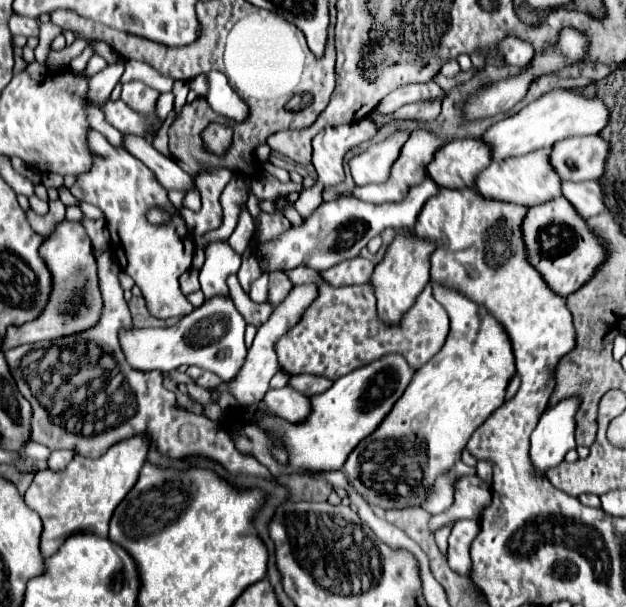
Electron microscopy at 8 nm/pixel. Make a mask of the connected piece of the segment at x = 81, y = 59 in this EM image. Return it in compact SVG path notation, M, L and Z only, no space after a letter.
M88 45L88 47L86 47L86 49L76 57L76 59L70 61L68 67L70 67L74 73L82 73L82 71L86 69L86 63L88 63L88 59L90 59L92 55L94 55L94 49Z

